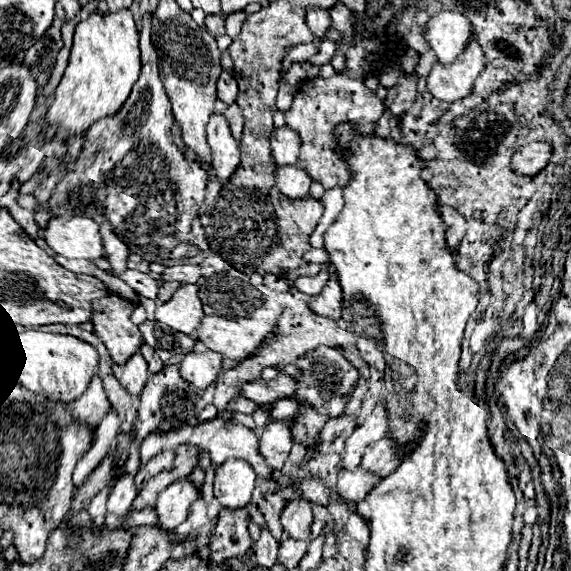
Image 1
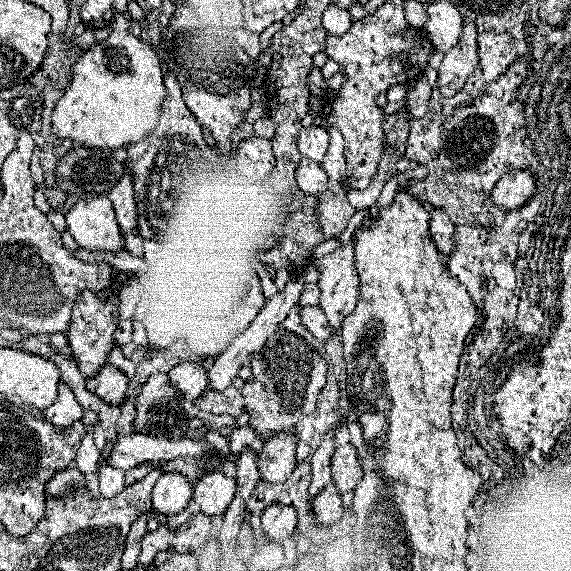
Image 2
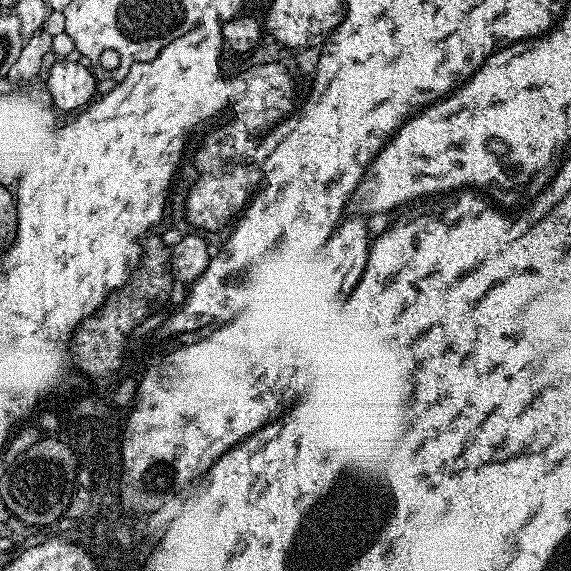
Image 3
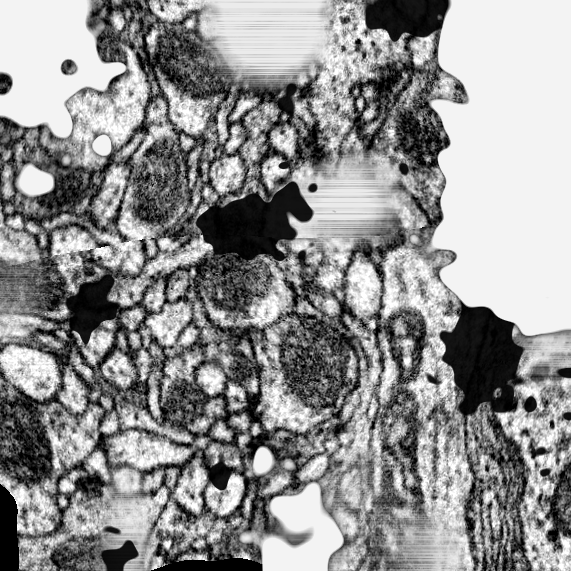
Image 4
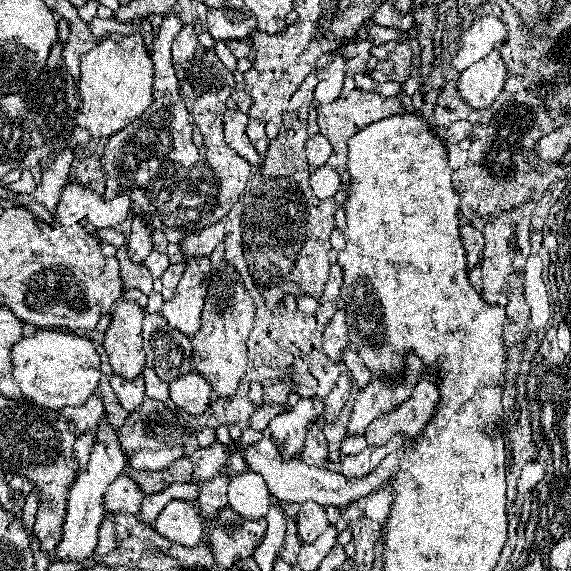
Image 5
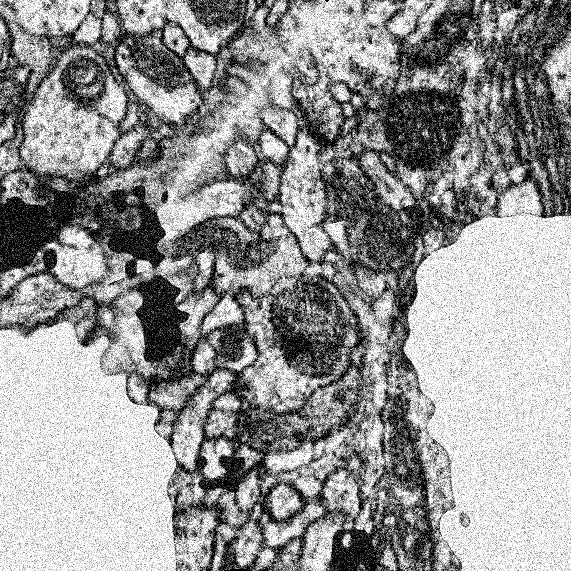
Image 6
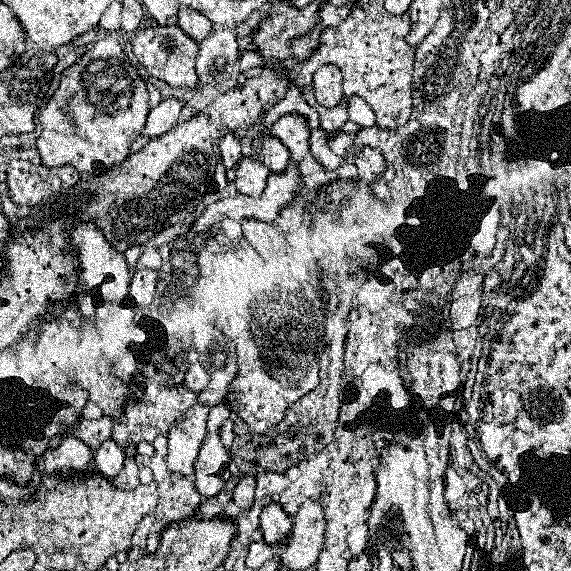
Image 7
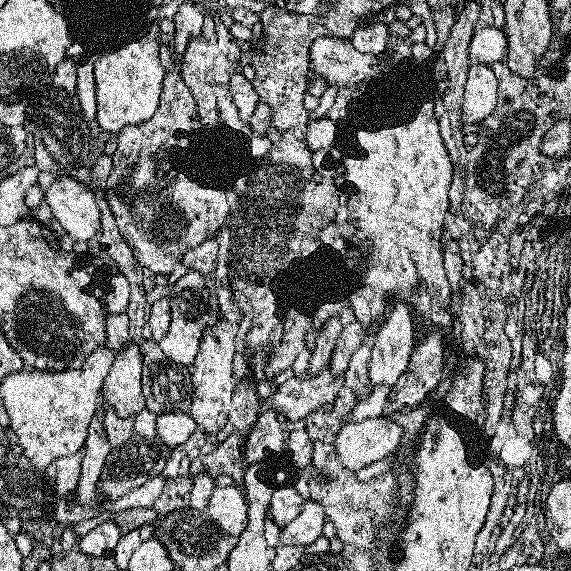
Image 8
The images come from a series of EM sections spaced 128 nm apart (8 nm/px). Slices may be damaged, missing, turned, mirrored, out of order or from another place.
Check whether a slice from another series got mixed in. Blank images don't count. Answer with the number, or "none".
3

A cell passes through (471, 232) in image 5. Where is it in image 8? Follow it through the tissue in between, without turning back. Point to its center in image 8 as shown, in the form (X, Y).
(453, 261)

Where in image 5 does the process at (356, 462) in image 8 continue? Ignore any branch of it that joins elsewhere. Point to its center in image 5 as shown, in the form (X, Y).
(353, 466)

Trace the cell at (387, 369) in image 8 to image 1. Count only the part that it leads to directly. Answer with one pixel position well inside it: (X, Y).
(375, 424)

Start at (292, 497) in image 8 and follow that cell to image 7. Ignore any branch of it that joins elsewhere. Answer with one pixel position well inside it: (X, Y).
(276, 524)

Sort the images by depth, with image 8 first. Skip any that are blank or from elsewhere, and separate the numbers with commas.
8, 5, 1, 2, 4, 6, 7

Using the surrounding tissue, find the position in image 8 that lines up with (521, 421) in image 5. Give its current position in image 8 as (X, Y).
(494, 423)

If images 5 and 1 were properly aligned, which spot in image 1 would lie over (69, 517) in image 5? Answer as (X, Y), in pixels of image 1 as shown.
(62, 547)

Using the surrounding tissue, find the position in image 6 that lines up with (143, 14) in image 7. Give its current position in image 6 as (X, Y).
(118, 25)

